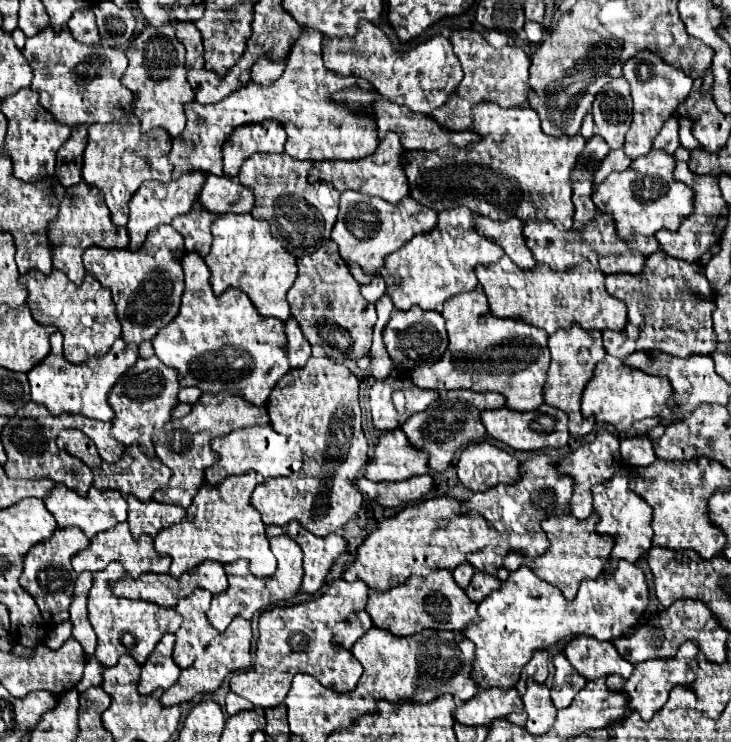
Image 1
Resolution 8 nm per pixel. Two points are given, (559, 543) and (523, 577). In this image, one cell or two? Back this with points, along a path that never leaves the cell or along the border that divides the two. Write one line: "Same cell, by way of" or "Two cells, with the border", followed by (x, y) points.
Two cells, with the border (528, 562), (533, 571), (542, 580), (560, 588), (562, 594), (568, 600), (573, 600), (576, 597), (582, 580), (597, 578), (606, 570)

